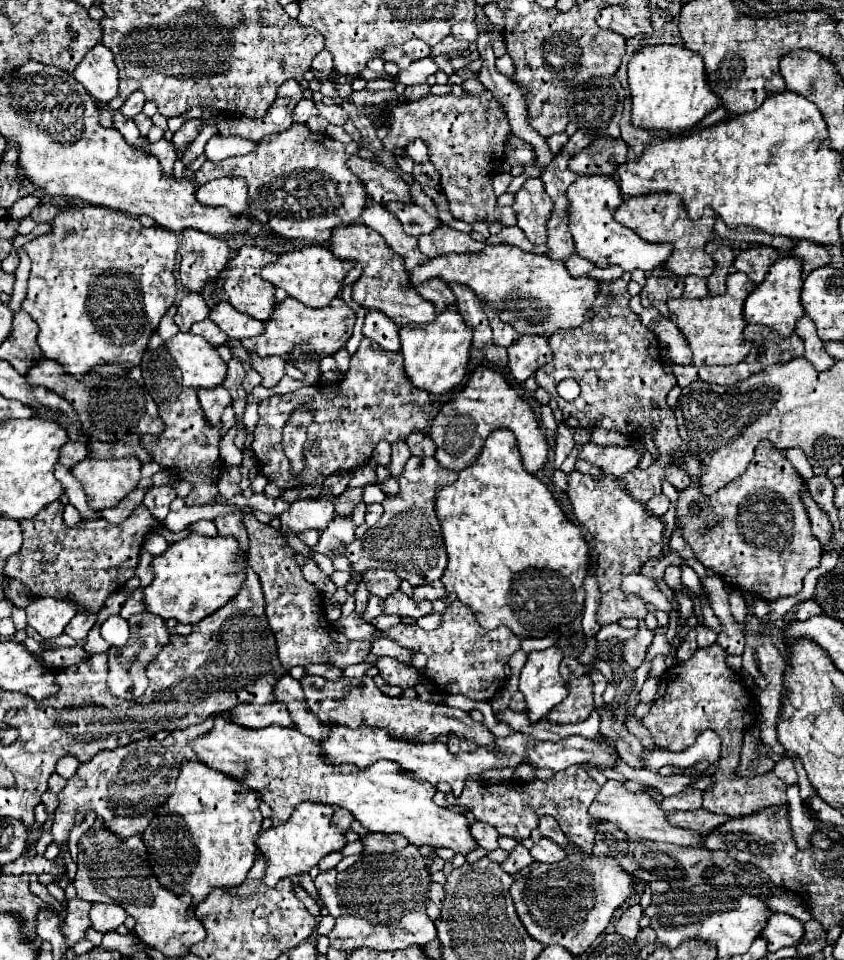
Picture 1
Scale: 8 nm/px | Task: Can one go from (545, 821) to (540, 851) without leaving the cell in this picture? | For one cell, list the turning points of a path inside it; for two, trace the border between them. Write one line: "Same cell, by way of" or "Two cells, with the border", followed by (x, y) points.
Two cells, with the border (543, 836), (551, 838), (553, 841), (555, 841), (555, 843), (558, 843), (561, 847), (566, 848)

